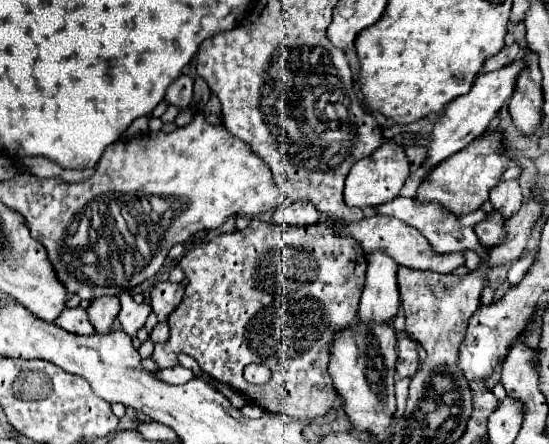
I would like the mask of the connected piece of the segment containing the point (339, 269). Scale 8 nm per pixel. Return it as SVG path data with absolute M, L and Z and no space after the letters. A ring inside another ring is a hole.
M322 215L318 223L308 225L308 227L284 227L284 225L278 225L278 223L266 223L266 221L252 219L250 225L248 225L246 229L242 229L242 231L216 235L216 237L210 239L208 243L190 249L188 253L182 255L182 259L180 259L178 265L180 265L180 269L184 271L184 275L186 275L186 279L188 279L188 285L186 285L182 303L180 303L180 305L170 313L170 317L168 317L170 339L168 339L166 343L162 343L162 345L156 345L156 349L154 349L152 359L160 365L160 369L178 365L176 355L184 351L186 355L194 357L194 359L198 361L198 365L202 367L202 371L206 371L210 377L214 377L216 381L228 383L228 385L234 387L236 391L248 395L254 405L264 407L266 411L282 413L282 415L288 415L288 417L298 419L298 421L308 421L308 419L316 419L316 417L326 417L328 411L330 411L330 409L334 407L334 403L336 403L336 391L334 391L332 379L330 379L330 375L328 375L330 345L332 345L334 335L336 335L338 331L356 325L356 309L358 309L358 301L360 301L360 295L362 295L362 289L364 289L364 279L366 279L366 259L364 259L364 251L360 249L360 245L356 245L356 239L352 239L350 235L334 229L332 221L326 219L326 215ZM250 363L266 365L266 367L270 369L270 373L272 373L270 381L264 383L264 385L246 383L246 379L242 377L242 371L244 371L244 367L250 365Z

